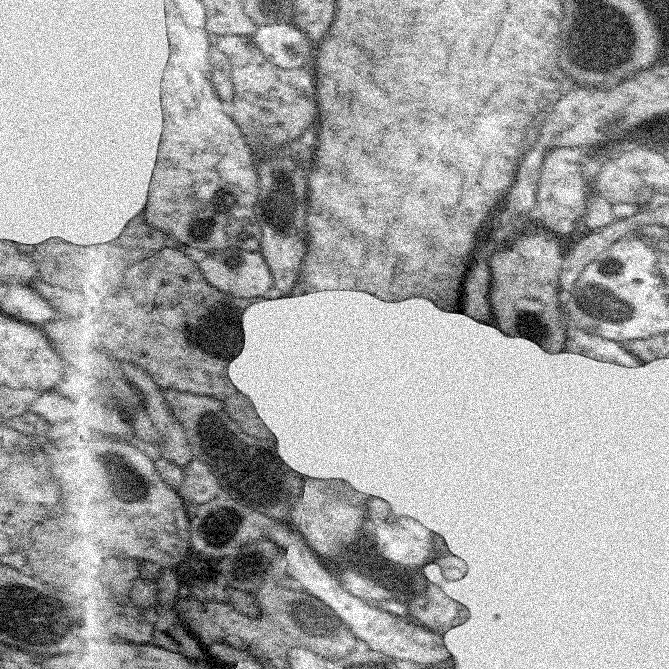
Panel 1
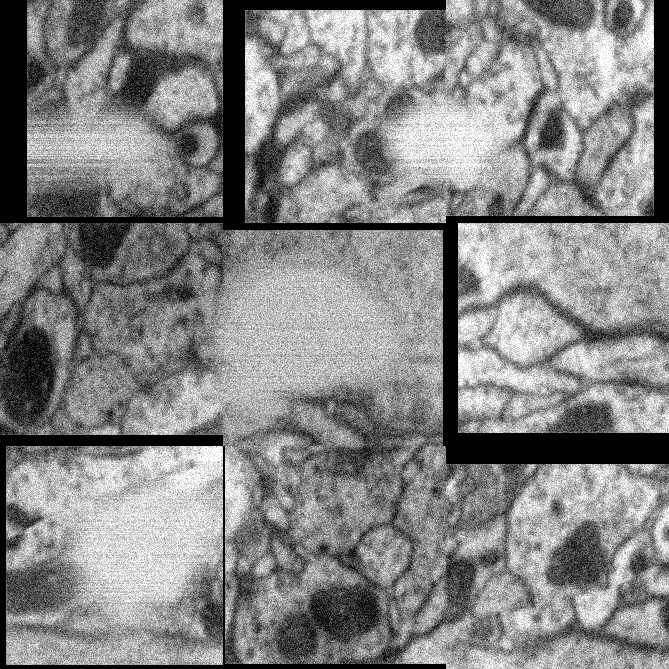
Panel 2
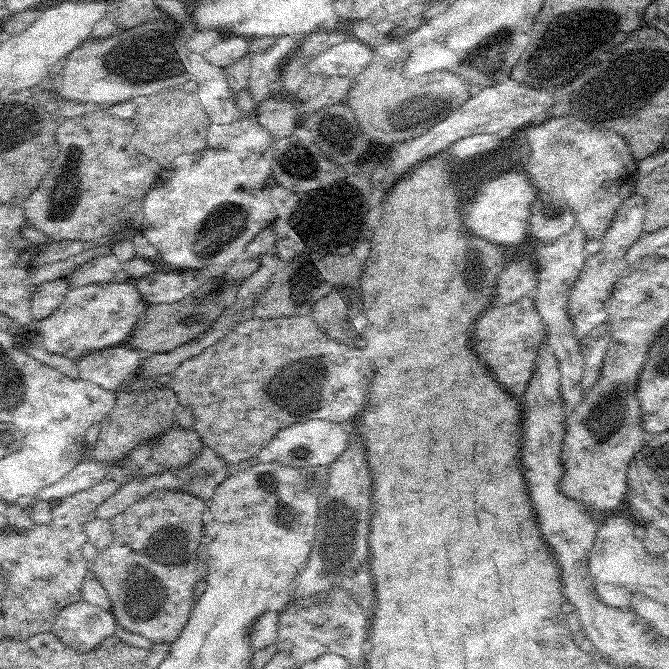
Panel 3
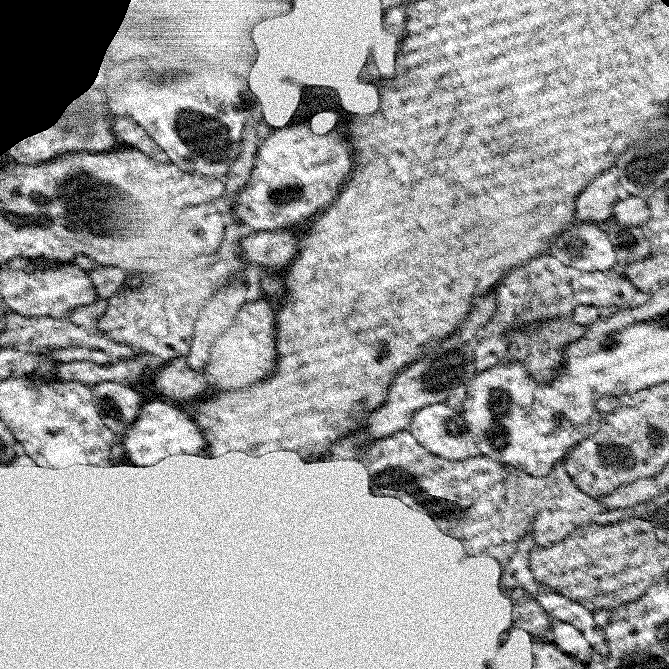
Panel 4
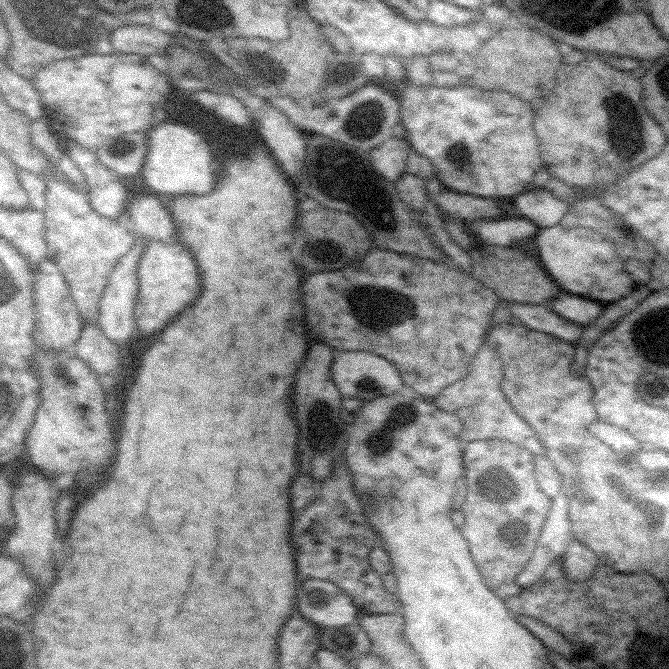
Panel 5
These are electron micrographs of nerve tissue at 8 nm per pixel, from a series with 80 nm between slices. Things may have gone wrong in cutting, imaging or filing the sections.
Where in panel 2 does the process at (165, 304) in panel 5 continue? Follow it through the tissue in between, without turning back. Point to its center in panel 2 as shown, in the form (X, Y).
(528, 329)

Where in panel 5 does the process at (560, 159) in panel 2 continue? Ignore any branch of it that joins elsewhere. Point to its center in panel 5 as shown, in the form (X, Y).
(581, 311)

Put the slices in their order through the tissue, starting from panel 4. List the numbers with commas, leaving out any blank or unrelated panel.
4, 5, 1, 3, 2

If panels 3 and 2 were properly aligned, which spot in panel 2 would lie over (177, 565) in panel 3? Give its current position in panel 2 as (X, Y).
(316, 644)

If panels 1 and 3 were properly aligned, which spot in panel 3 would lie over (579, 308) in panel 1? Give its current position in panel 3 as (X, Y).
(642, 455)

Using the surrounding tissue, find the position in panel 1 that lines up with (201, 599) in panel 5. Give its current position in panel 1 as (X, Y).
(406, 54)

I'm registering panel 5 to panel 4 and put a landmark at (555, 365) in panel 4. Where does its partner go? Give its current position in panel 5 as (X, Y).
(393, 505)

